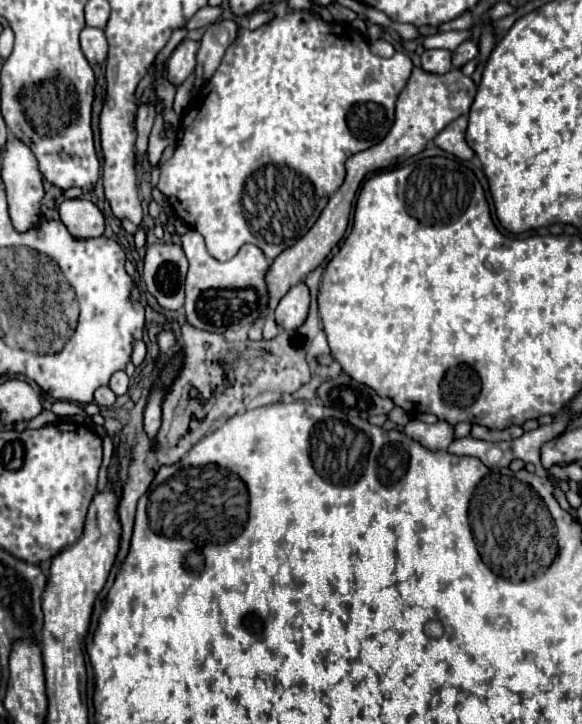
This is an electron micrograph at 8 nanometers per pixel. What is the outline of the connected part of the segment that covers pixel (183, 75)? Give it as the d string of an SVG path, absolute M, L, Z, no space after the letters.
M185 39L175 47L175 51L169 57L167 65L167 79L171 85L179 87L195 69L195 55L197 55L199 43Z

